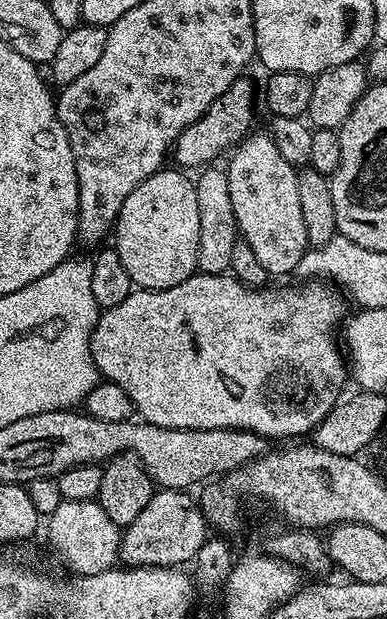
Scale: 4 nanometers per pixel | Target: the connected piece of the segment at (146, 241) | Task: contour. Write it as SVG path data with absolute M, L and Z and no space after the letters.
M161 169L154 172L150 177L146 177L146 181L142 181L142 185L138 185L138 189L134 189L134 193L130 193L130 197L126 197L126 201L116 218L116 226L114 228L114 239L116 235L114 249L118 253L118 257L122 257L122 266L126 268L126 273L130 273L133 284L137 288L146 291L161 291L162 289L170 289L174 285L182 285L182 281L186 281L190 276L197 274L198 271L196 265L198 261L198 193L196 192L196 185L191 178L187 179L184 176L187 174L183 170L168 170Z

